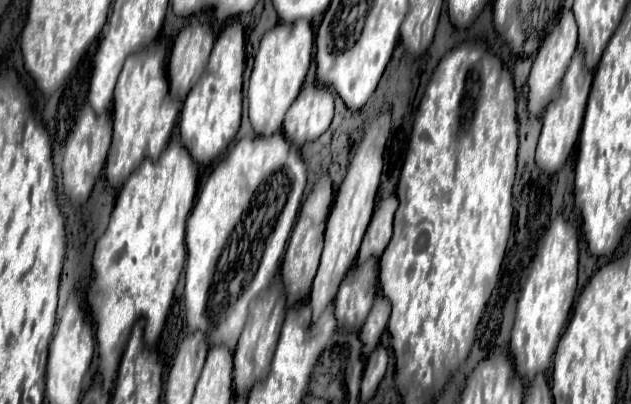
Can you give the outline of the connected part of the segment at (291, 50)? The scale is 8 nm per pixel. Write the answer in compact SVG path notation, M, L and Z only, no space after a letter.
M297 20L295 24L279 22L275 28L263 34L259 50L255 54L255 66L247 88L249 120L257 134L271 136L275 132L281 132L283 116L297 98L303 80L307 76L311 54L313 54L313 30L309 20Z

